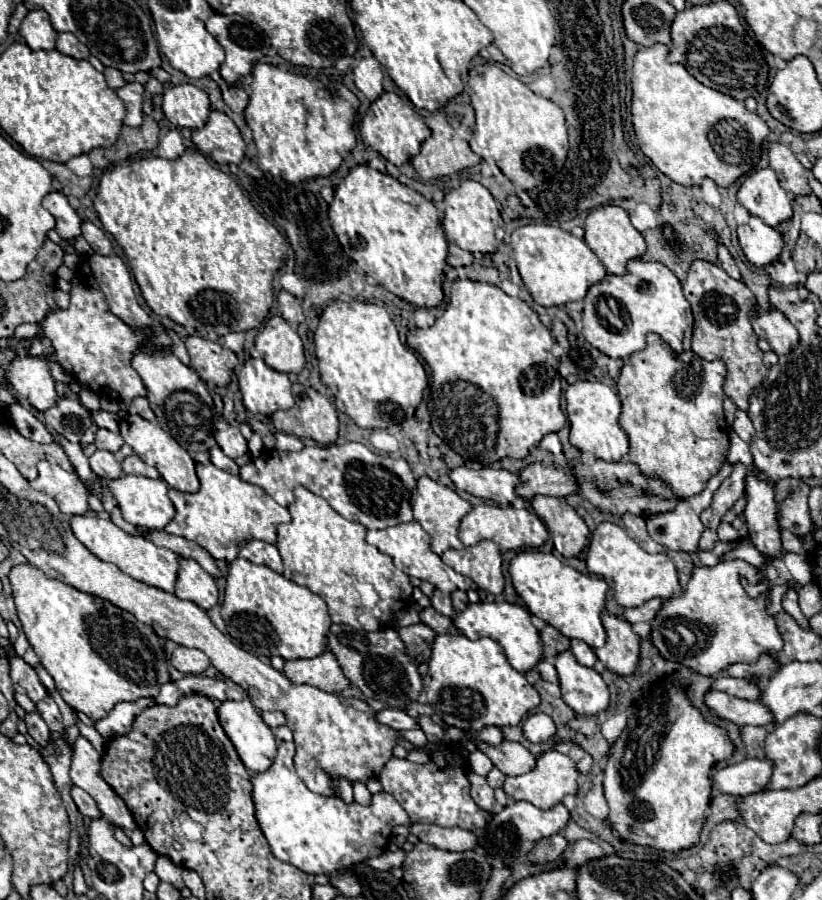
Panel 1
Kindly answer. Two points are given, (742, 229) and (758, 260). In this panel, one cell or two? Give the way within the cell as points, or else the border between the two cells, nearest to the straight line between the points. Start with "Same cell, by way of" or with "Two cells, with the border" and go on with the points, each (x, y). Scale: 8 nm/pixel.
Same cell, by way of (754, 244)

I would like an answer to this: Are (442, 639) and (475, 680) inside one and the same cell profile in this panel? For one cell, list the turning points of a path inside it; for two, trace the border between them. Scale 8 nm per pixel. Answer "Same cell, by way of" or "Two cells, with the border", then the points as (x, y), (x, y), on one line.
Same cell, by way of (454, 657), (471, 671)

